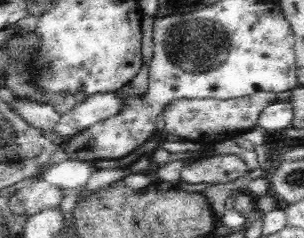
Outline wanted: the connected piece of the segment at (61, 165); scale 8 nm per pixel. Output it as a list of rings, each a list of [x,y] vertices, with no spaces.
[[[61,161],[51,165],[50,169],[42,174],[41,179],[61,189],[81,188],[87,184],[91,174],[91,162]]]

